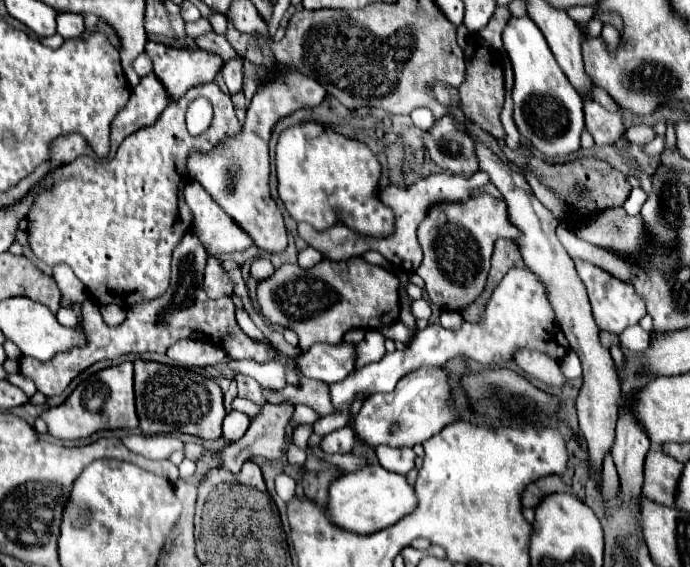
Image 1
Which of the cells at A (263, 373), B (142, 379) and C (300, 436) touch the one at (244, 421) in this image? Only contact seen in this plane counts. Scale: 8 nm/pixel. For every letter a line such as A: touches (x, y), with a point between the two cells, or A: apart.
A: apart
B: touches (221, 424)
C: apart

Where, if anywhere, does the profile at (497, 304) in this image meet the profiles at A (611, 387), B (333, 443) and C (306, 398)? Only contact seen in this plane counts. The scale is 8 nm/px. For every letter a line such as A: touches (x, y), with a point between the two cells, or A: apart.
A: touches (545, 291)
B: touches (336, 429)
C: touches (330, 402)

